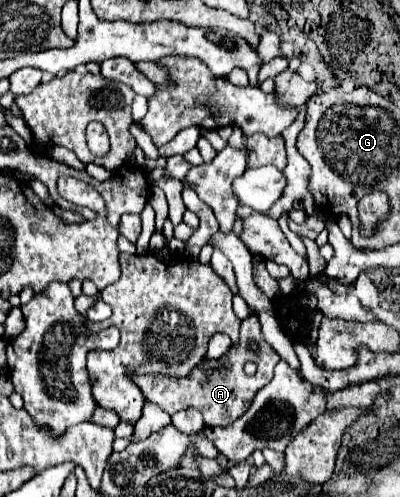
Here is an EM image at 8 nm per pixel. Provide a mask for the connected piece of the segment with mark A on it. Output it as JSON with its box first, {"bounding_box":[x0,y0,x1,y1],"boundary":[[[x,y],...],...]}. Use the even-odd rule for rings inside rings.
{"bounding_box":[133,314,279,426],"boundary":[[[251,314],[251,318],[241,322],[241,338],[237,346],[231,346],[225,358],[221,360],[205,360],[199,368],[195,368],[187,378],[159,378],[159,376],[133,376],[137,386],[141,388],[145,400],[157,404],[163,412],[175,414],[179,410],[187,408],[197,408],[207,426],[229,426],[235,422],[251,404],[251,398],[271,382],[273,378],[273,368],[279,362],[277,352],[261,338],[261,328],[259,328],[259,318]],[[249,342],[257,344],[257,350],[253,352],[249,348]],[[245,362],[255,362],[259,368],[253,376],[245,376],[243,364]]]}

